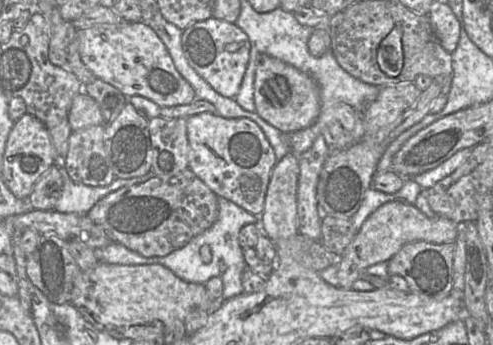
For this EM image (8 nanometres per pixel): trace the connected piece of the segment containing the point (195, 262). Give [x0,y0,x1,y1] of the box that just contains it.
[94,197,259,301]

